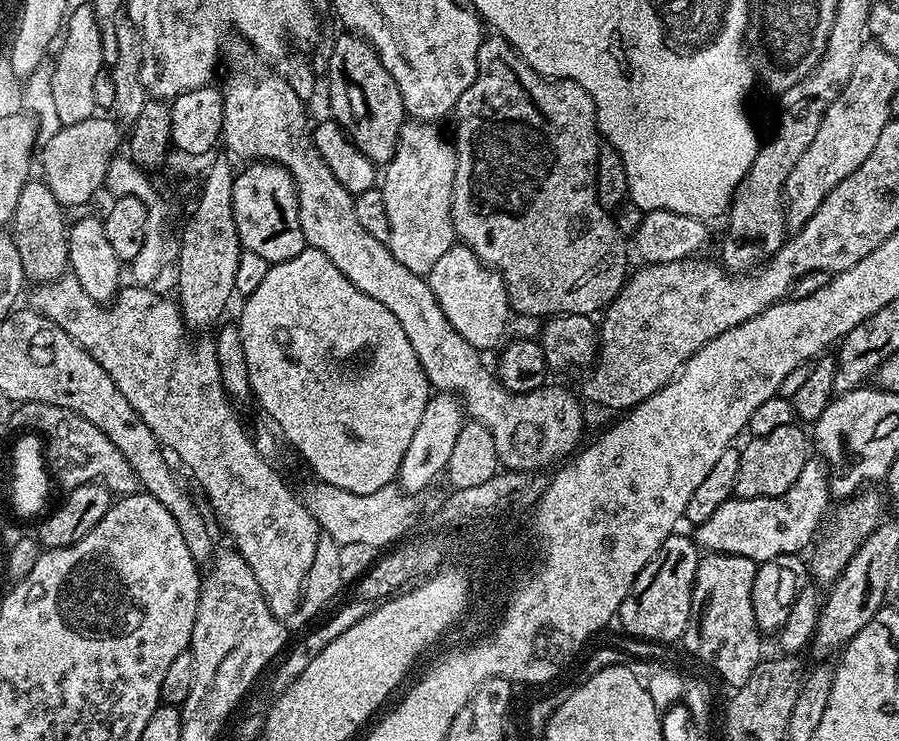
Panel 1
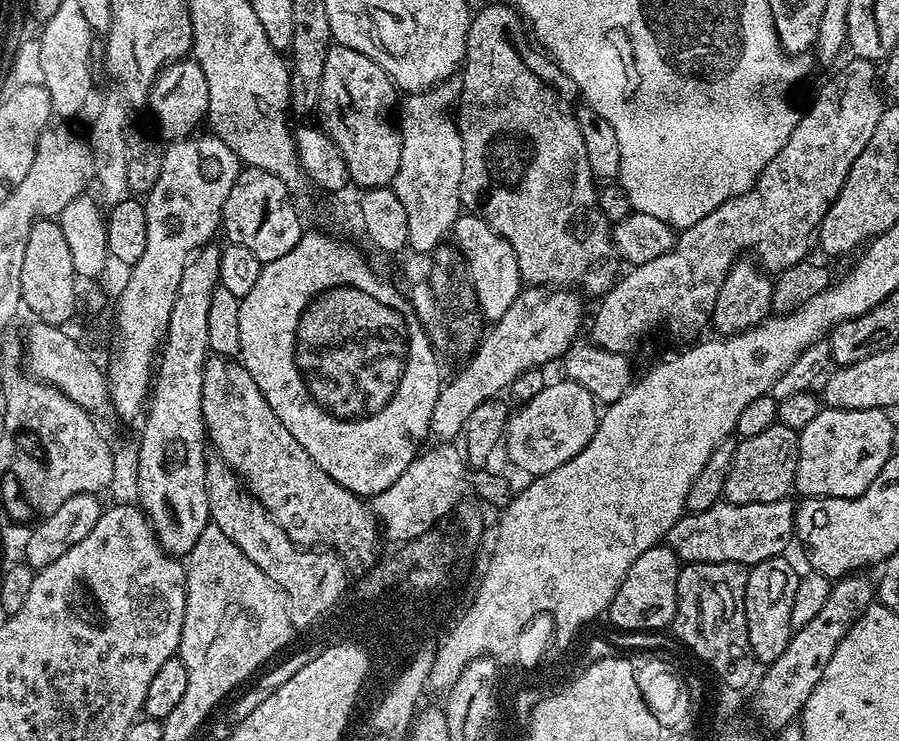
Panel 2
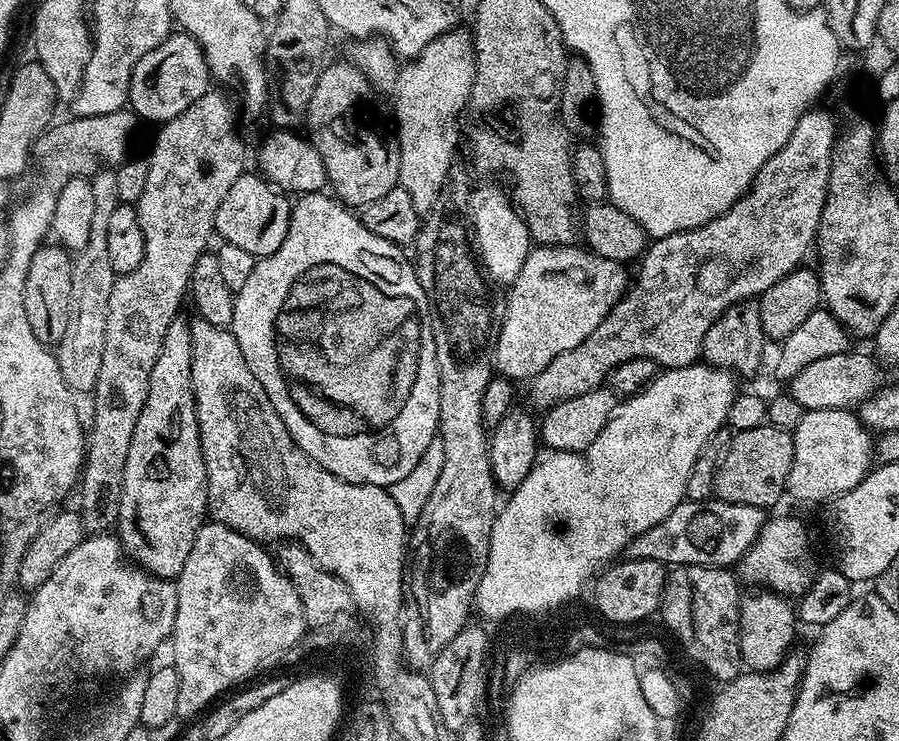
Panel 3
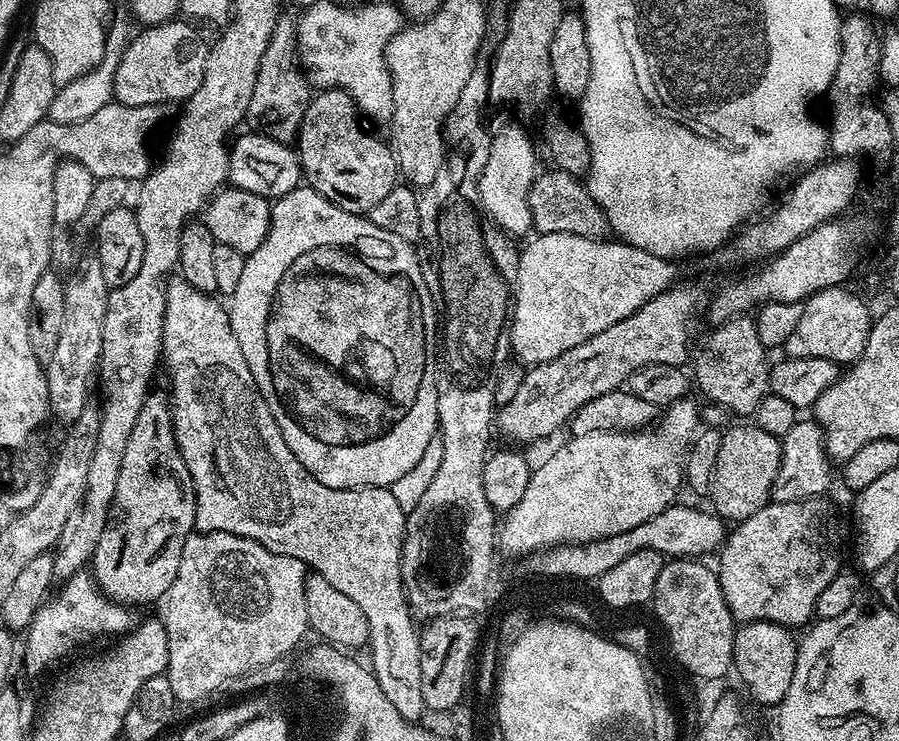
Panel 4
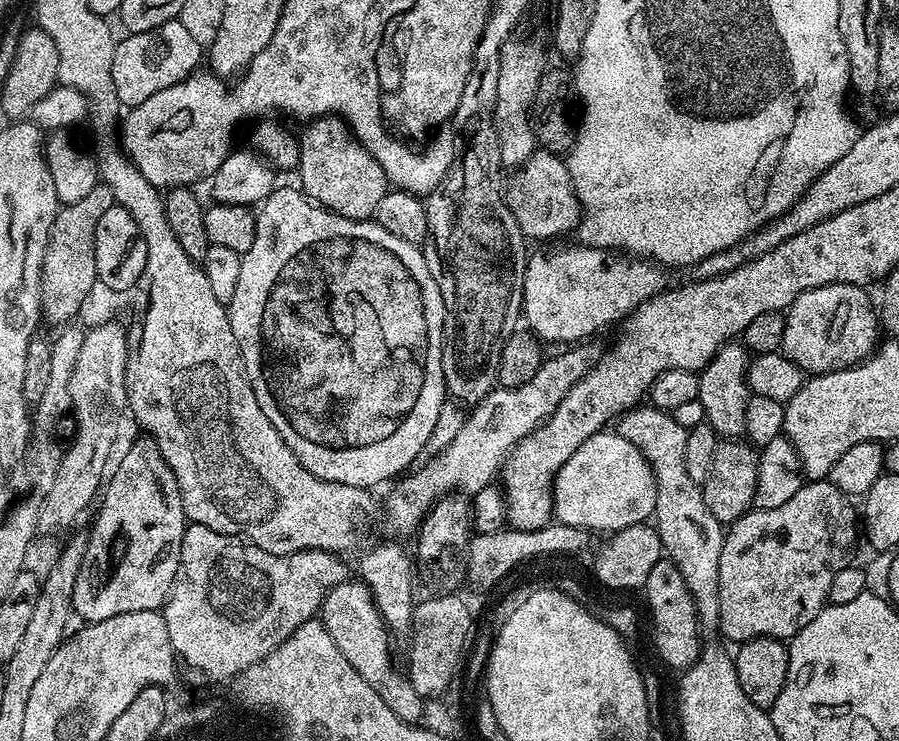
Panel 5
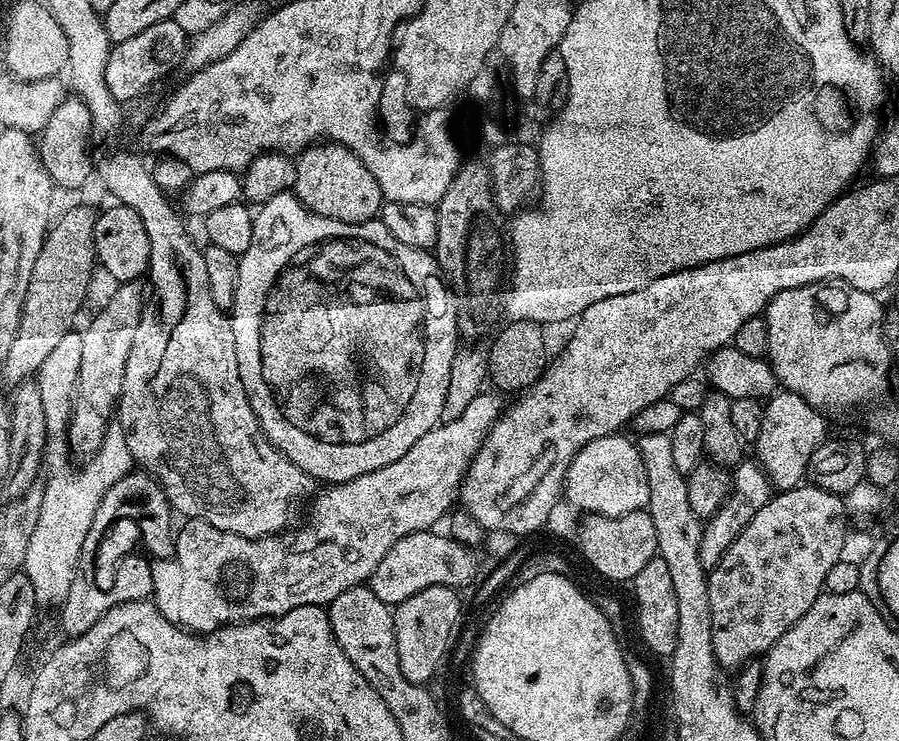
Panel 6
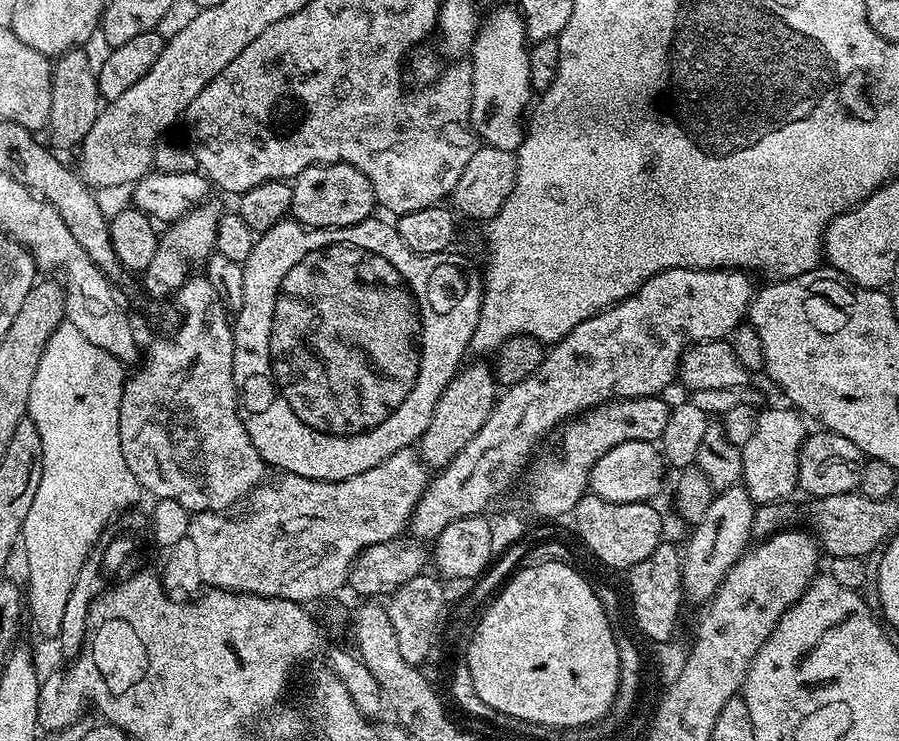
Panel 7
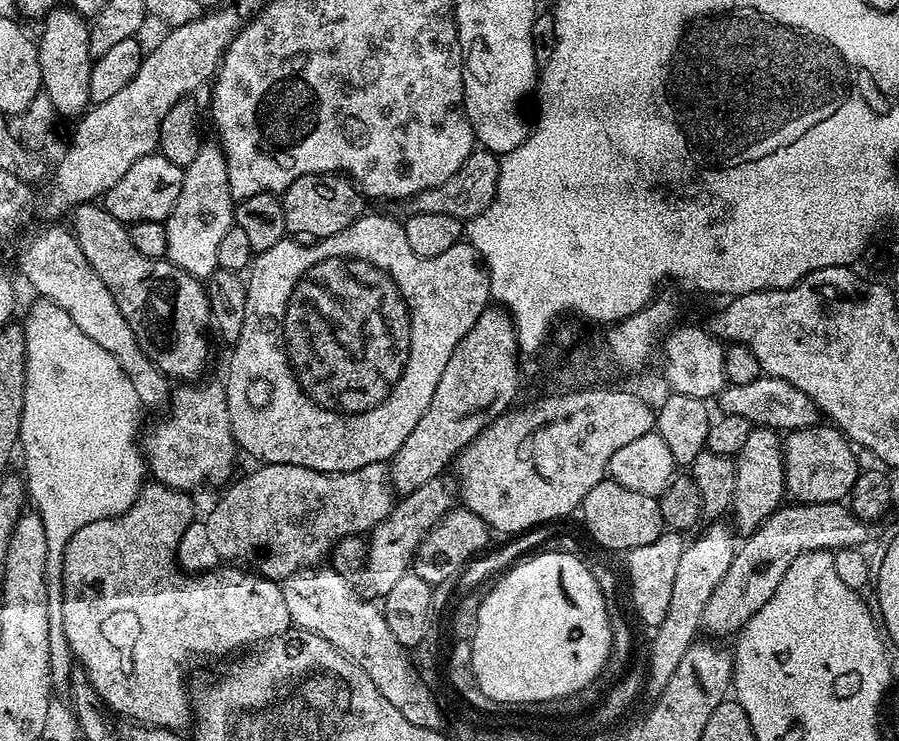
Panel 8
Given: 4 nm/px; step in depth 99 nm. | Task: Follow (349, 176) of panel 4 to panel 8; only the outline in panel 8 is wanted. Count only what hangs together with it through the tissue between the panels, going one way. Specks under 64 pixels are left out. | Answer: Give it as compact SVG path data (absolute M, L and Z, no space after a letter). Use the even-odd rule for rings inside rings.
M323 172L306 174L294 182L282 194L284 201L285 233L301 242L325 240L350 226L365 215L365 197L353 181L343 174Z

